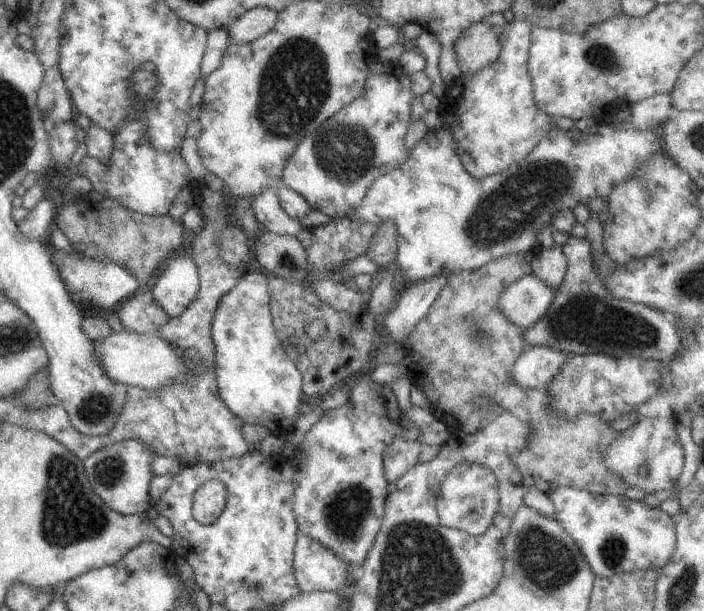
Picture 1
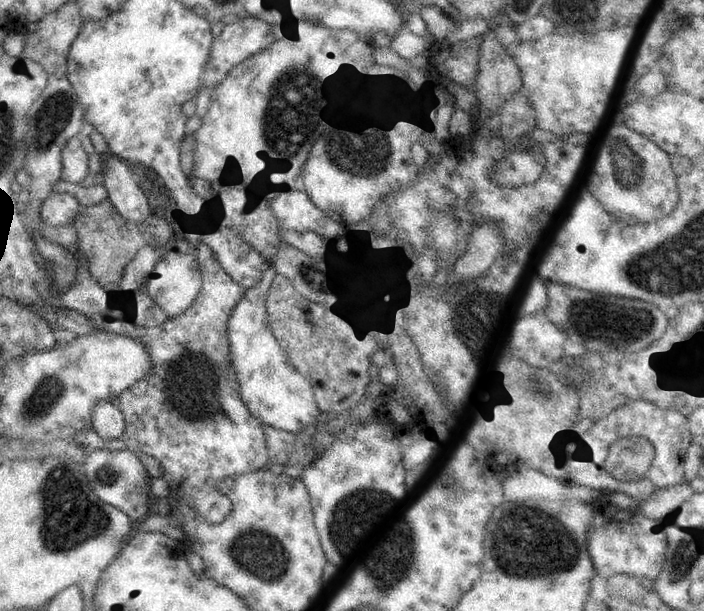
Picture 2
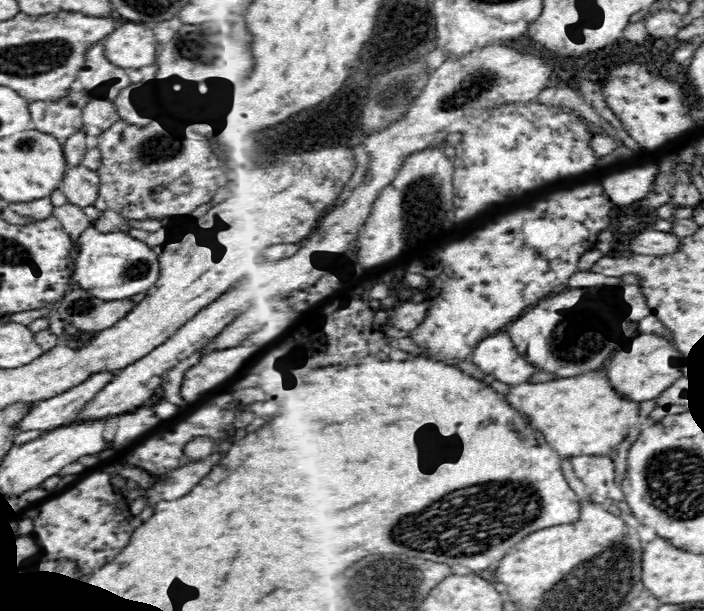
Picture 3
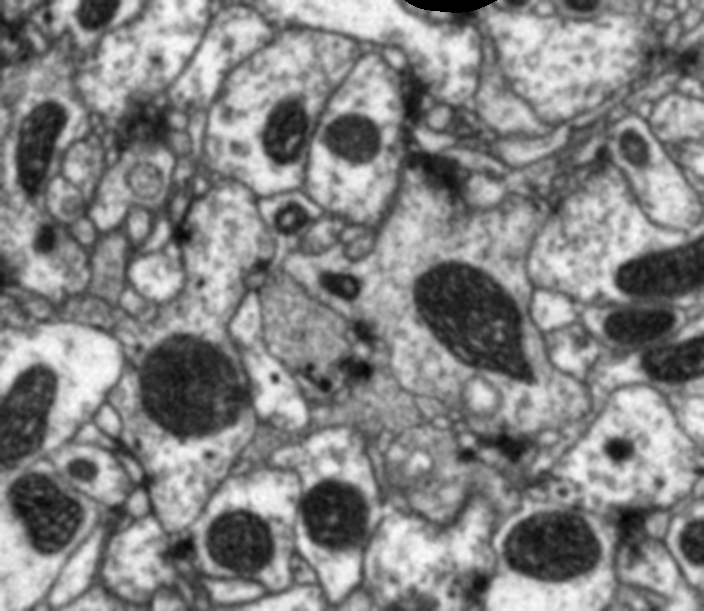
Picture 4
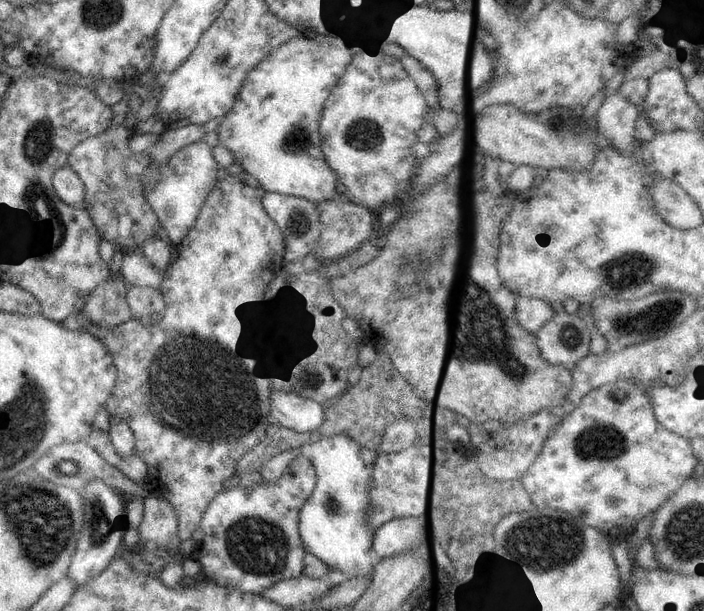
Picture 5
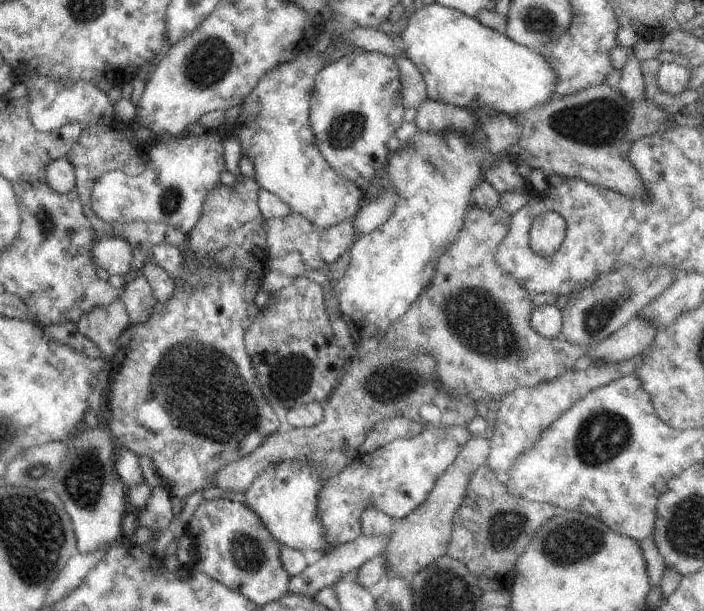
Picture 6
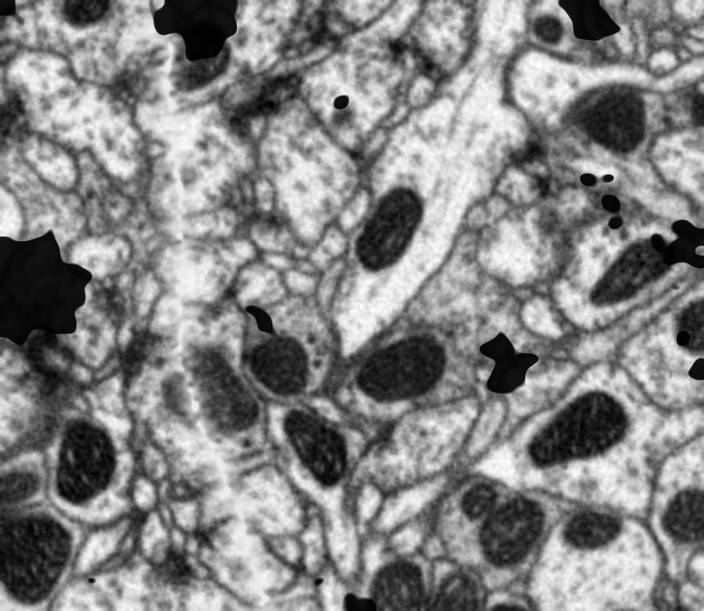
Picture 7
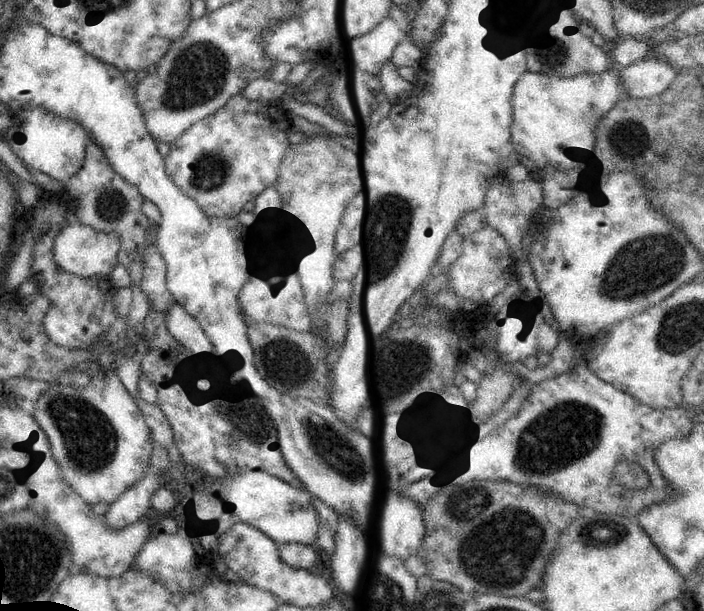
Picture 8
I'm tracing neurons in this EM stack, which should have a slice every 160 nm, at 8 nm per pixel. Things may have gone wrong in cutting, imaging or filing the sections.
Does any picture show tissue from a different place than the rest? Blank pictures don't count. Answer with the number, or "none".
3

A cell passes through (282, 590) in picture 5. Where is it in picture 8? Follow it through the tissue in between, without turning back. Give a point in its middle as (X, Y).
(573, 428)

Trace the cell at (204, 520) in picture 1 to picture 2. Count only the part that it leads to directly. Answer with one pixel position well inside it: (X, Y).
(187, 415)

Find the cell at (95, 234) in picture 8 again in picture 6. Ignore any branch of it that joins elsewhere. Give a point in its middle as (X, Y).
(112, 254)

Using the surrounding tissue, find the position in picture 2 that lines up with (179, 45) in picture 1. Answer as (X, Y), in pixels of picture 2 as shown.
(185, 48)

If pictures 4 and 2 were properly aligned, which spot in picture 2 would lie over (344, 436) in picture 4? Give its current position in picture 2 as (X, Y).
(364, 448)

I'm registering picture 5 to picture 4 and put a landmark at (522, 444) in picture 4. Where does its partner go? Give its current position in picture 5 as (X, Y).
(512, 444)

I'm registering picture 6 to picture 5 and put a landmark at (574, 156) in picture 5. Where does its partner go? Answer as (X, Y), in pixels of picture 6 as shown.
(589, 156)

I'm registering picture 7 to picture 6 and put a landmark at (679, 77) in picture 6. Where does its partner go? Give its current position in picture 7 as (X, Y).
(677, 69)

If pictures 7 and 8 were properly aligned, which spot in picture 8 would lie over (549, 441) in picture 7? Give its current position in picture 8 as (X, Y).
(536, 449)

